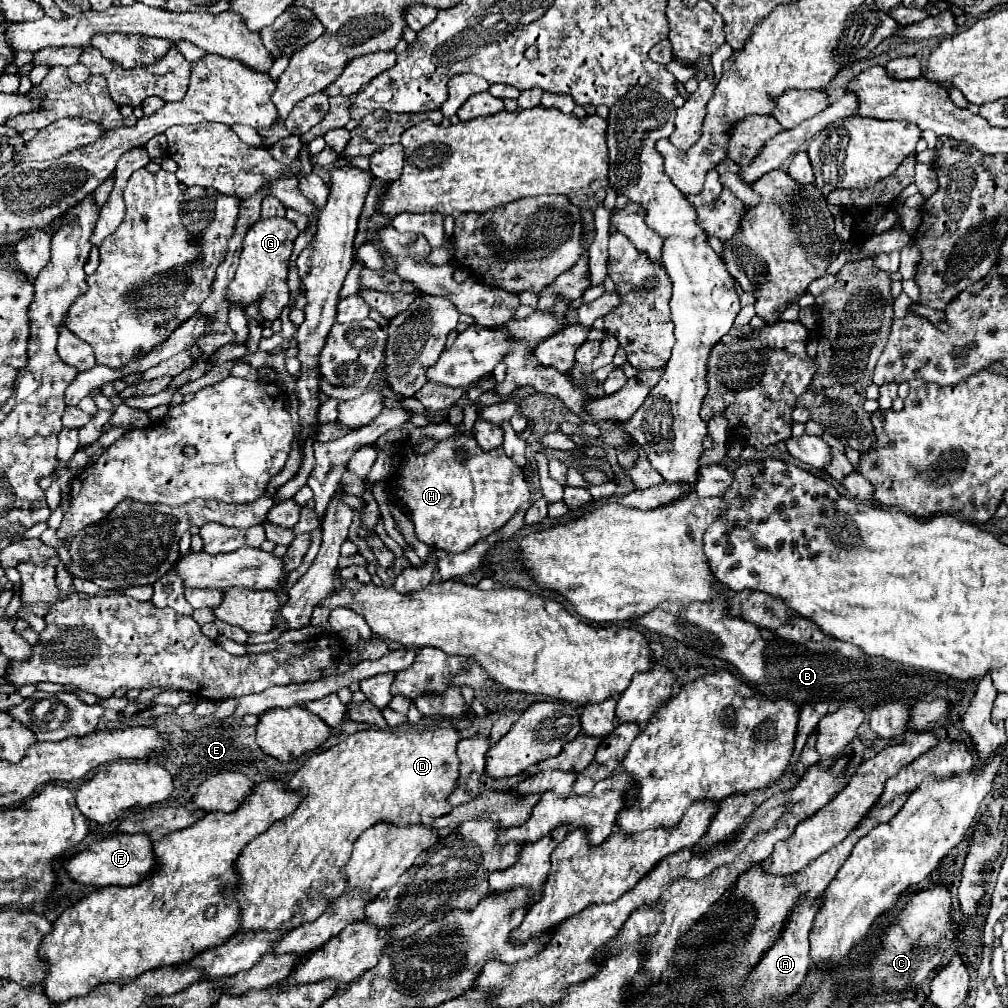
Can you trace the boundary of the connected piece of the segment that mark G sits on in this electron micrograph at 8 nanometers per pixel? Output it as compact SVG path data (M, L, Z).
M281 217L261 219L257 221L243 239L243 251L239 255L239 267L235 279L231 281L225 299L229 305L247 307L251 303L259 303L261 317L265 321L275 321L281 317L283 307L289 301L289 285L287 285L287 269L293 253L293 241L297 239L299 229Z

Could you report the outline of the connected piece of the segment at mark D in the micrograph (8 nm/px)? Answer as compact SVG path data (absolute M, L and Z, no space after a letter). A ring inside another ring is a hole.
M441 719L437 725L429 727L429 729L417 729L417 727L407 727L407 729L399 729L399 731L385 731L385 729L365 729L365 731L357 731L353 735L349 735L347 739L343 739L339 745L315 753L311 755L303 767L293 775L293 779L289 781L289 787L307 787L309 795L303 799L303 803L295 809L295 813L291 813L289 817L275 821L263 835L255 837L251 843L245 845L241 857L237 859L237 869L241 873L241 881L237 885L237 899L239 899L239 907L243 913L243 921L241 921L241 931L291 931L295 927L299 927L301 923L307 921L315 921L343 891L345 891L345 877L341 877L341 865L345 865L345 861L349 861L349 853L353 851L353 841L357 841L357 837L373 827L379 821L389 821L389 823L421 823L421 825L431 825L437 817L447 815L453 807L447 803L447 797L455 791L457 779L459 779L459 757L457 757L457 743L461 741L457 725L453 719Z

